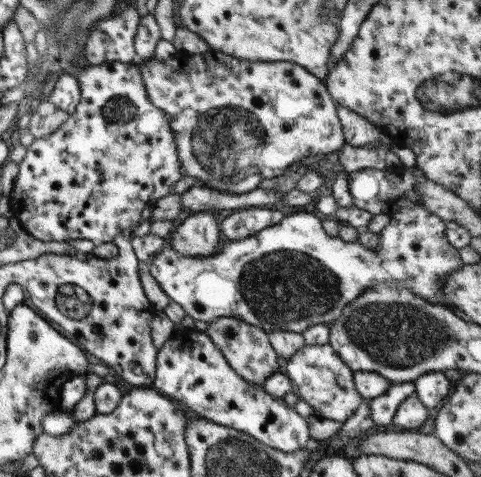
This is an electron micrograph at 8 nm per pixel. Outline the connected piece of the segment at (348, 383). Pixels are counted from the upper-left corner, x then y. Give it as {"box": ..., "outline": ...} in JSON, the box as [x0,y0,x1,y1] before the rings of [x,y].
{"box":[286,342,363,422],"outline":[[[328,342],[323,345],[304,345],[286,361],[286,374],[292,380],[300,399],[314,408],[315,416],[346,422],[362,404],[363,396],[354,385],[353,370],[336,354]]]}

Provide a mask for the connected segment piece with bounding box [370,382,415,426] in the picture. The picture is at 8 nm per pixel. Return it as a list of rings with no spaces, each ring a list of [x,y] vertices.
[[[413,382],[390,384],[386,392],[370,401],[370,412],[376,426],[388,426],[393,421],[394,414],[400,404],[415,391]]]

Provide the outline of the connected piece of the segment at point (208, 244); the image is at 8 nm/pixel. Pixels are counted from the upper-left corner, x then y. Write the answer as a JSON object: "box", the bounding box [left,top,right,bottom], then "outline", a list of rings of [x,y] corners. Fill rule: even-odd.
{"box":[167,210,222,257],"outline":[[[214,210],[200,211],[184,219],[167,246],[182,255],[202,257],[216,253],[222,242]]]}

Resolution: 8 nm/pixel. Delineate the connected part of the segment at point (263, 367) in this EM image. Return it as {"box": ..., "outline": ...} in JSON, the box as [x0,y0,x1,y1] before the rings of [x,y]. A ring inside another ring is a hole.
{"box":[204,316,280,387],"outline":[[[220,316],[212,324],[208,324],[204,333],[210,337],[212,343],[216,344],[218,350],[224,353],[224,358],[226,362],[230,363],[230,367],[238,373],[238,376],[248,380],[248,383],[263,387],[264,381],[272,373],[280,372],[279,356],[270,344],[267,333],[260,328],[256,328],[248,322],[242,322],[240,318],[234,318],[234,316]]]}

